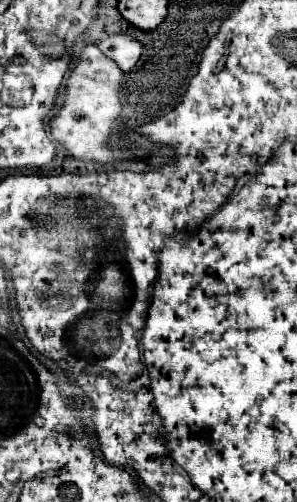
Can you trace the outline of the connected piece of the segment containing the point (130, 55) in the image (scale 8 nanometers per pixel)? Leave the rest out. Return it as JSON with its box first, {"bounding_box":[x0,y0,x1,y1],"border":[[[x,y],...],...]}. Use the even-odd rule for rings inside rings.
{"bounding_box":[98,33,142,71],"border":[[[120,33],[100,39],[98,47],[106,57],[116,61],[122,71],[132,71],[132,67],[135,67],[136,61],[142,55],[140,41],[130,35],[120,35]]]}

